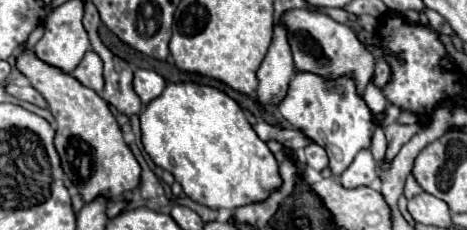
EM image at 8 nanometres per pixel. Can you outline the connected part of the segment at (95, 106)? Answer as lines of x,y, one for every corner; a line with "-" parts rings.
21,44
21,52
17,56
19,72
25,74
35,90
43,94
57,120
55,148
61,156
63,170
67,178
77,186
83,196
83,202
91,202
95,196
103,194
107,198
115,198
125,190
133,190
139,184
139,162
123,140
123,132
109,110
109,104
95,92
77,82
71,74
61,74
55,66
41,62
33,50
27,50

